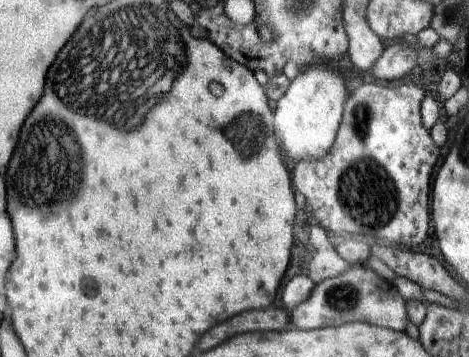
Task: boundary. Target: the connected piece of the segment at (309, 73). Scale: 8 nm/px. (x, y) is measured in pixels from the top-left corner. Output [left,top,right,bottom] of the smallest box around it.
[273,62,350,163]

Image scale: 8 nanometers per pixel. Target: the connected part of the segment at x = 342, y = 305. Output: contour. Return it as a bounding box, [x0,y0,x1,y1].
[290,263,410,332]

